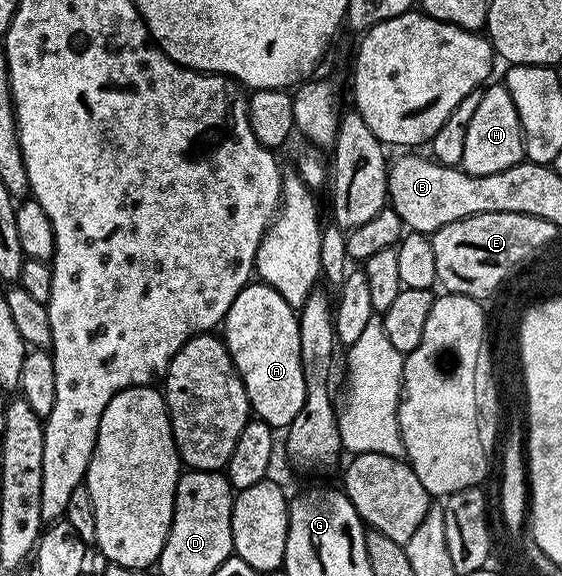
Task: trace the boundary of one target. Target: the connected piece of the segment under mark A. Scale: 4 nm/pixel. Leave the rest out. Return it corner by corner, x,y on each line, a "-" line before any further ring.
260,281
245,284
223,320
225,347
247,389
252,414
274,429
289,427
305,399
299,325
295,308
287,305
271,285

